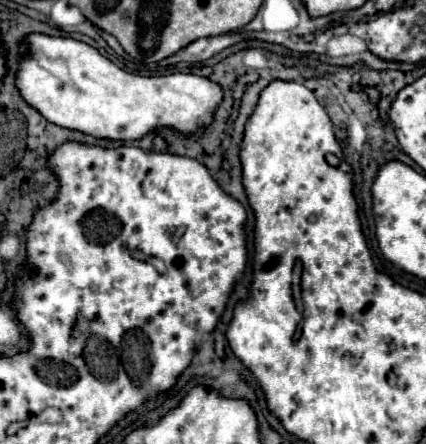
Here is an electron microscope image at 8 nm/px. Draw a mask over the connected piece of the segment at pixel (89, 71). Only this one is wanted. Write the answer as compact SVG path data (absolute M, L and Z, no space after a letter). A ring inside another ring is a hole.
M28 35L22 45L24 61L16 75L16 85L28 105L34 105L50 123L80 131L96 139L110 141L138 141L148 133L168 127L180 135L194 135L208 129L214 121L214 113L224 101L224 91L218 83L198 77L192 73L172 73L164 77L142 77L132 75L116 67L110 59L102 57L94 47L74 41L70 37L50 37L50 35Z

